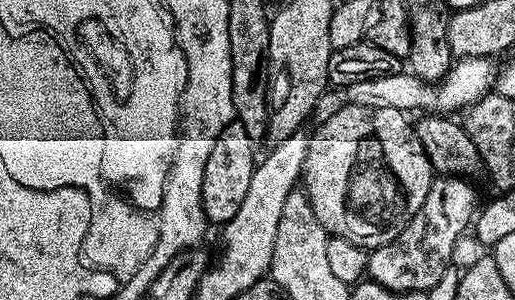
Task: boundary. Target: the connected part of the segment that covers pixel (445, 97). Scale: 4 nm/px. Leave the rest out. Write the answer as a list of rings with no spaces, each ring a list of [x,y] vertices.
[[[463,58],[452,63],[445,78],[434,84],[424,82],[410,72],[379,76],[375,80],[363,80],[344,88],[326,89],[325,95],[317,102],[315,111],[318,119],[324,120],[338,114],[345,106],[366,106],[367,108],[399,108],[406,112],[436,112],[446,116],[452,110],[458,112],[474,106],[477,101],[494,89],[497,81],[498,63],[493,58]]]

